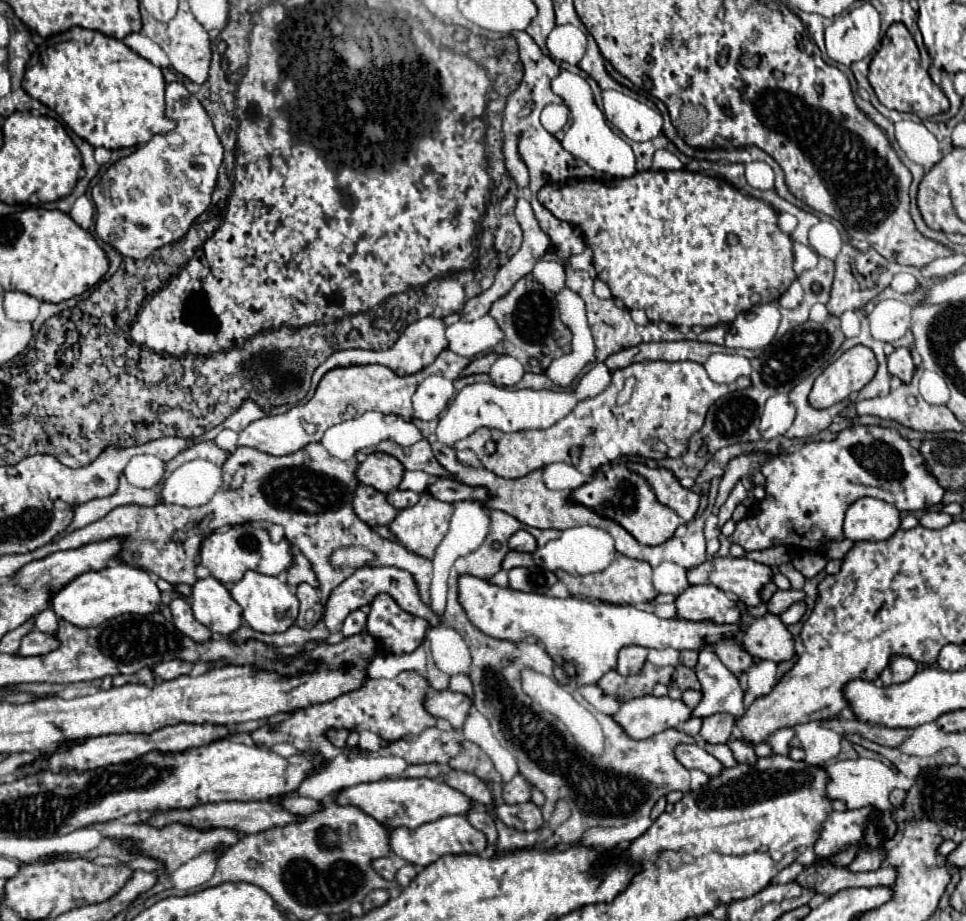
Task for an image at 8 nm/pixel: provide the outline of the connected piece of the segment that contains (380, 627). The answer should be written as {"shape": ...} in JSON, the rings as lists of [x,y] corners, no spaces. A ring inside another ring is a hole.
{"shape":[[[379,593],[371,603],[367,633],[381,639],[393,655],[415,651],[423,643],[427,629],[429,623],[425,619],[403,611],[387,593]]]}

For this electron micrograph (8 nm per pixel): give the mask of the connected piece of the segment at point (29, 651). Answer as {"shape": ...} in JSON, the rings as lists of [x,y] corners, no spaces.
{"shape":[[[33,629],[31,633],[27,633],[27,635],[21,639],[19,655],[25,655],[25,657],[47,655],[47,653],[51,653],[57,645],[59,645],[59,643],[57,643],[57,639],[55,639],[53,635],[47,635],[47,633],[41,633],[41,631]]]}

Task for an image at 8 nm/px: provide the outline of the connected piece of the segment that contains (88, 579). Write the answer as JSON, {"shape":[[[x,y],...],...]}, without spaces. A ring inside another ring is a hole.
{"shape":[[[113,565],[101,571],[87,571],[75,577],[71,583],[63,585],[53,593],[53,611],[57,617],[77,625],[77,627],[95,627],[107,619],[113,619],[123,613],[147,615],[153,613],[161,603],[161,593],[147,571],[131,569],[125,565]]]}

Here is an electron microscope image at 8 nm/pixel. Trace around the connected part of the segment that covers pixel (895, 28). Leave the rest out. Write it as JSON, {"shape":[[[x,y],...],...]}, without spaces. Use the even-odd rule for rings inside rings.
{"shape":[[[893,23],[883,41],[881,49],[873,57],[869,65],[869,75],[867,75],[871,87],[875,89],[875,95],[879,101],[895,111],[911,111],[911,113],[925,113],[925,115],[939,115],[949,109],[949,99],[945,93],[933,83],[929,73],[921,67],[921,55],[915,45],[915,39],[901,27],[901,23]]]}

